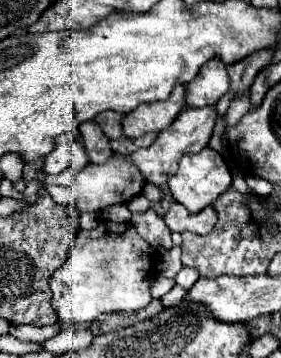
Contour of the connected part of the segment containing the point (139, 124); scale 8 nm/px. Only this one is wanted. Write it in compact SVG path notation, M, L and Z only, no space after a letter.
M176 85L166 101L142 103L132 113L124 115L120 121L122 135L136 139L148 131L160 133L178 117L178 113L184 109L184 105L186 105L184 85Z

